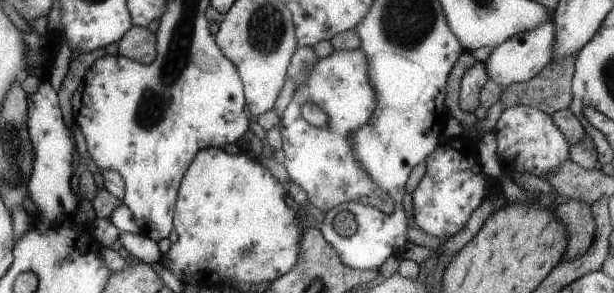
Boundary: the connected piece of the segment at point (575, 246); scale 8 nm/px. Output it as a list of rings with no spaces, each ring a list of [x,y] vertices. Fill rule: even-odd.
[[[568,200],[553,211],[555,217],[569,230],[567,246],[562,261],[572,261],[584,255],[594,241],[596,225],[590,204]]]

